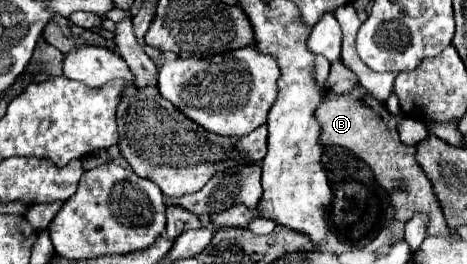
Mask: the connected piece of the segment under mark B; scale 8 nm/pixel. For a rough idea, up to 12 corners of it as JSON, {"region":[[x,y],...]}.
{"region":[[368,90],[324,94],[320,144],[360,156],[402,222],[448,226],[400,116]]}

